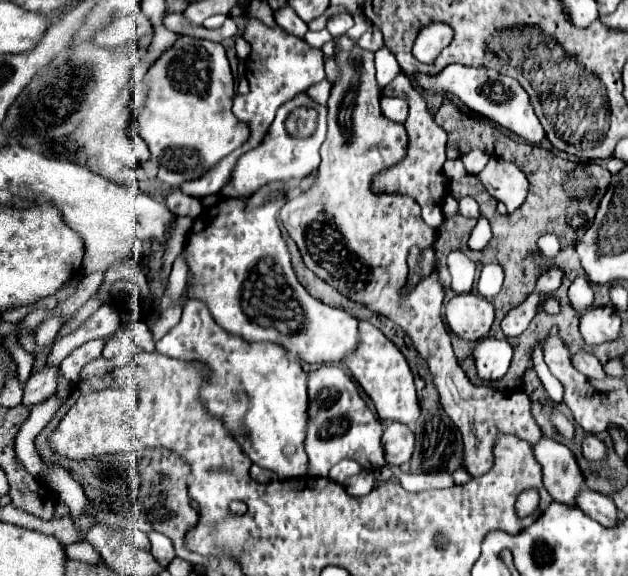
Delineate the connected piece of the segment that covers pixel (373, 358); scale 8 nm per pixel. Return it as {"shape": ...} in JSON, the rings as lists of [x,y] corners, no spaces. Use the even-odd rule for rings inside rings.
{"shape":[[[361,322],[361,346],[345,360],[347,368],[375,402],[375,410],[383,420],[395,420],[401,424],[411,424],[421,416],[421,406],[417,400],[417,390],[413,382],[413,372],[405,360],[399,346],[395,346],[379,328],[369,322]]]}

